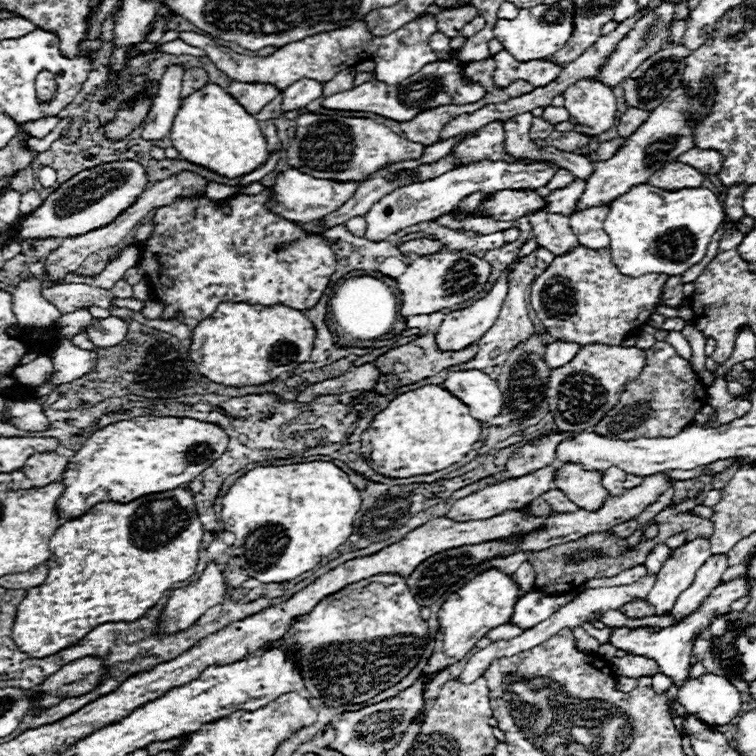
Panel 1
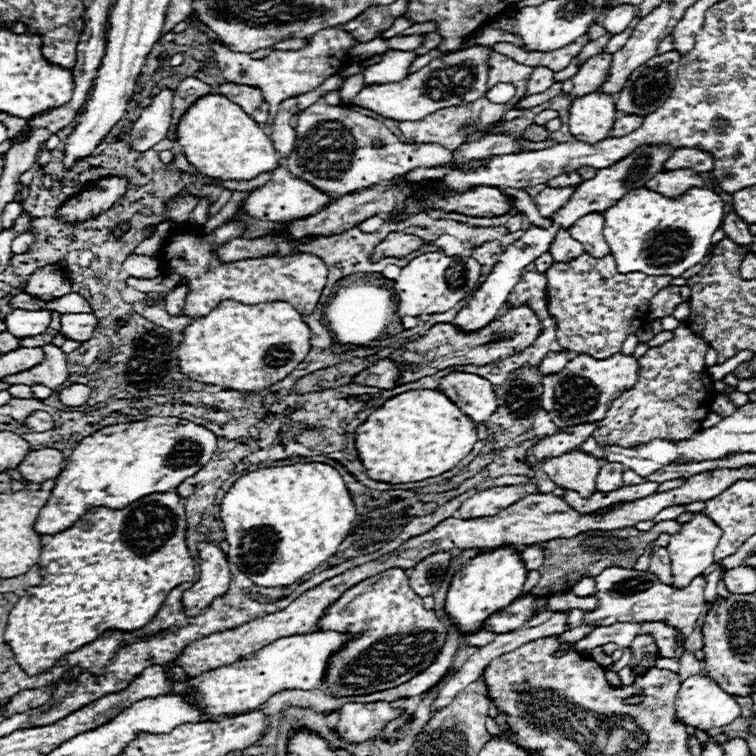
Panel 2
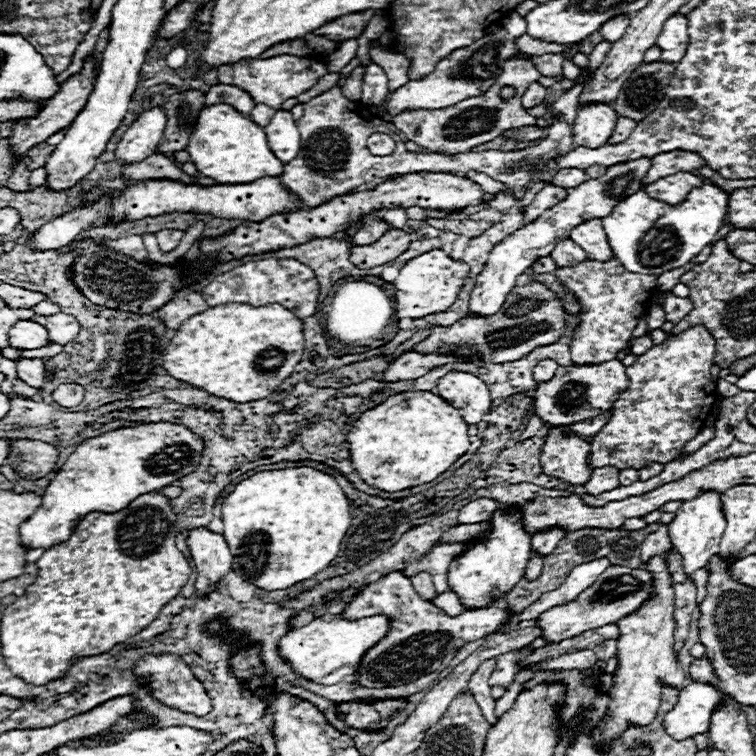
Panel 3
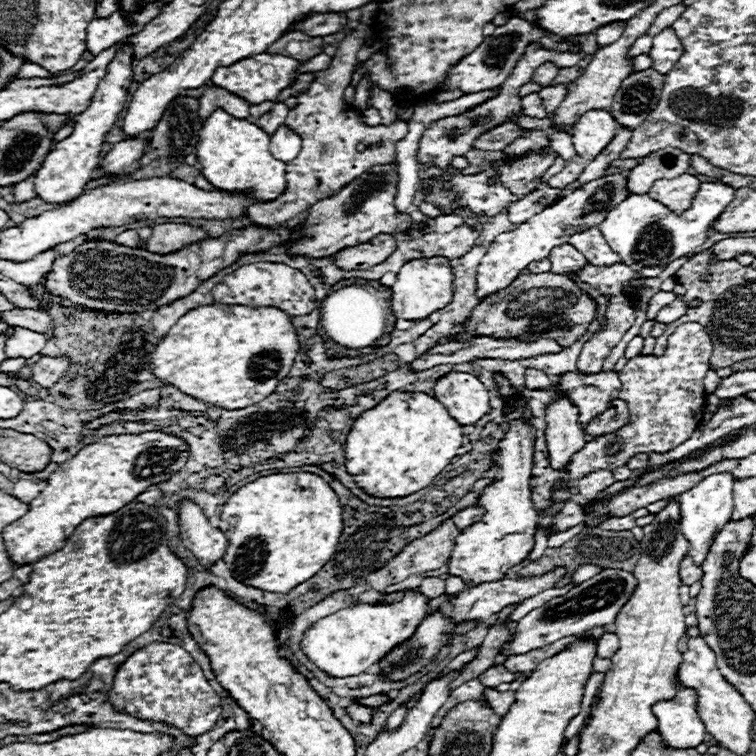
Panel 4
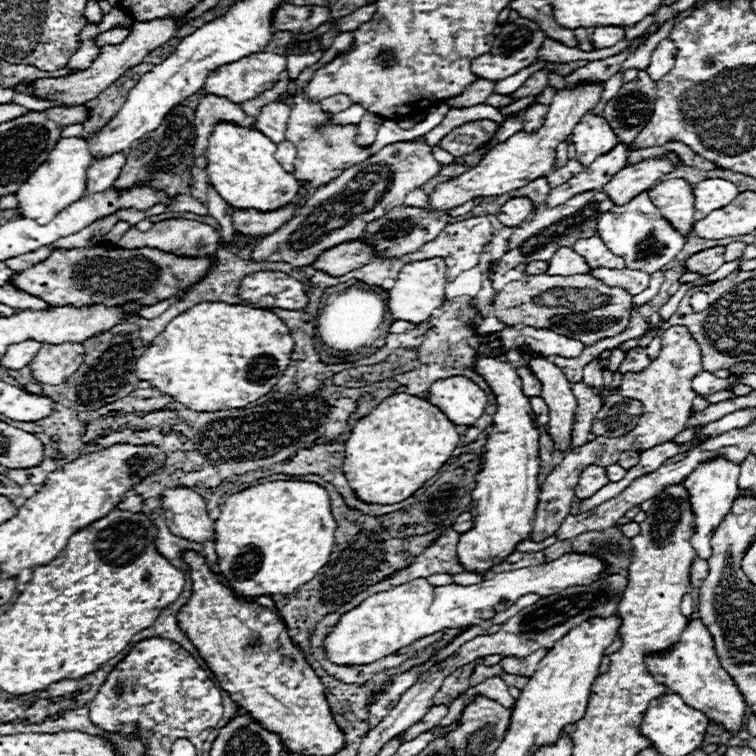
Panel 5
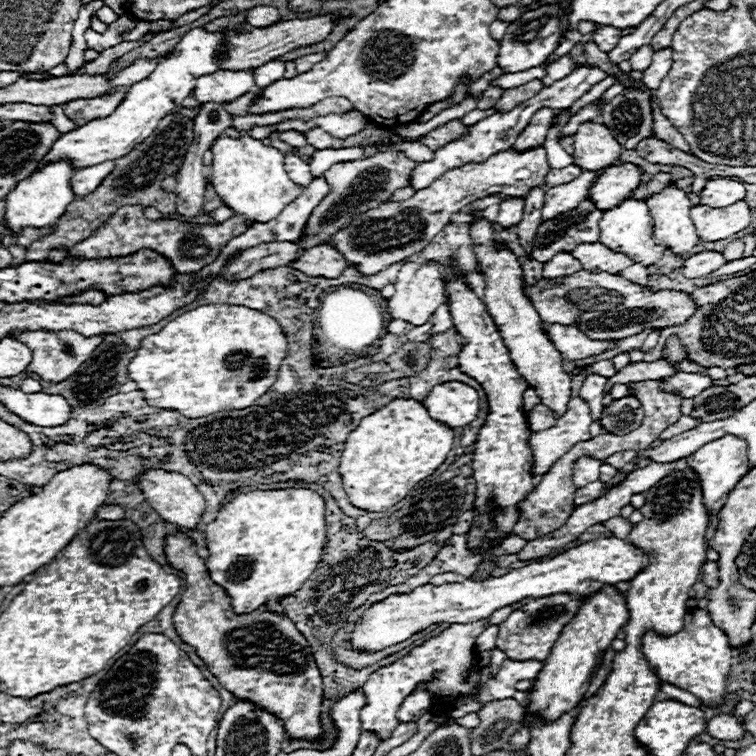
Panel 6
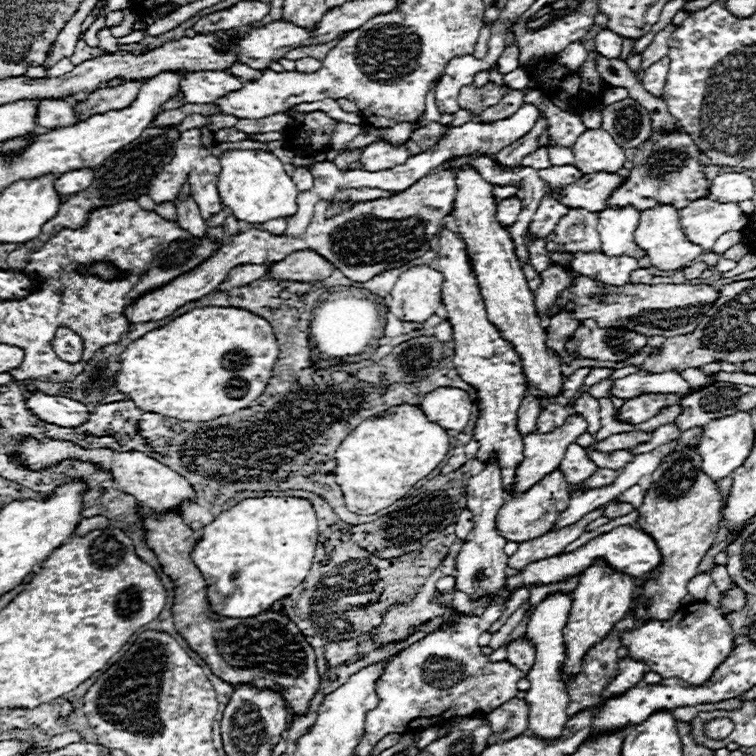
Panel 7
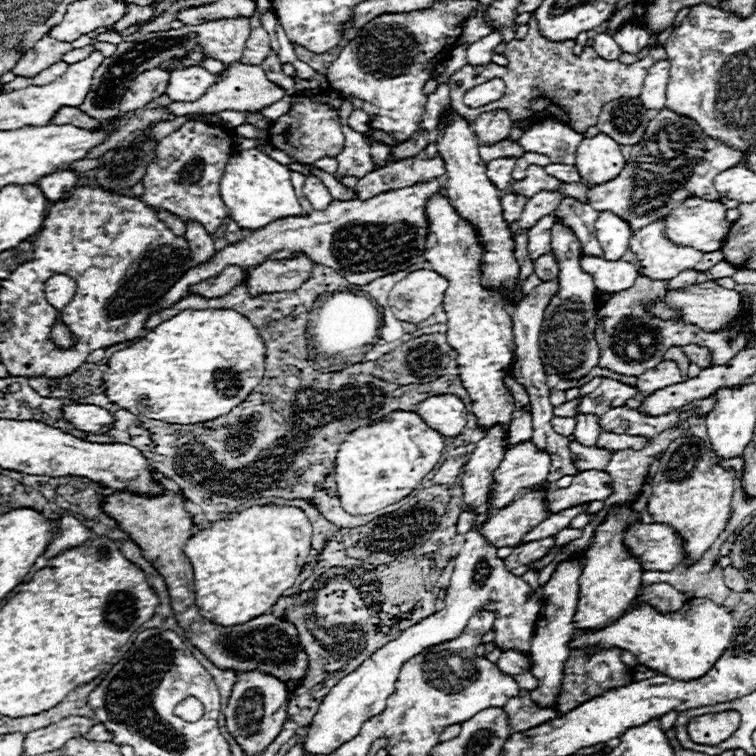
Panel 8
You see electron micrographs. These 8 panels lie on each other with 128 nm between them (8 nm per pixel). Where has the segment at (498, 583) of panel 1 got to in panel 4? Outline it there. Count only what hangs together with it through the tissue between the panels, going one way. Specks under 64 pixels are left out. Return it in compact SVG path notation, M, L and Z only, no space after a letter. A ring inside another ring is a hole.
M496 372L494 382L498 384L500 396L508 400L508 406L504 412L506 412L506 422L510 424L510 430L498 442L498 450L492 458L492 466L500 468L498 476L490 486L486 486L480 492L480 498L476 502L486 512L474 526L462 530L452 550L448 574L460 576L466 582L466 586L478 586L482 582L502 580L512 566L520 564L534 546L534 532L540 518L534 508L532 488L530 488L536 428L530 424L530 420L526 420L524 402L518 400L510 380L502 372Z

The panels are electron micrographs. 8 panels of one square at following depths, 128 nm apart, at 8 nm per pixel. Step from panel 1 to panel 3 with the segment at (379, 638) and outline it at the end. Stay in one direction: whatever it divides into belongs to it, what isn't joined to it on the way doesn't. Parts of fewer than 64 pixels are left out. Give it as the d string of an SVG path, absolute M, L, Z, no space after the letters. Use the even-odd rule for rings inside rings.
M392 572L386 574L384 578L380 578L378 582L372 582L370 586L366 586L362 592L358 592L354 596L354 600L350 602L350 606L342 612L344 618L364 618L364 616L374 616L374 614L386 614L390 618L394 618L394 626L392 632L384 638L384 642L378 642L378 646L370 648L370 652L366 654L366 658L362 660L362 666L358 668L358 682L366 688L386 688L386 686L404 686L408 682L418 680L424 674L436 672L446 656L446 648L454 648L454 646L462 646L462 642L474 642L478 638L484 638L492 632L496 632L496 628L500 624L504 624L508 620L508 612L502 608L480 608L480 610L466 610L460 616L448 616L444 610L436 608L432 602L420 598L414 588L410 578L406 578L400 572Z

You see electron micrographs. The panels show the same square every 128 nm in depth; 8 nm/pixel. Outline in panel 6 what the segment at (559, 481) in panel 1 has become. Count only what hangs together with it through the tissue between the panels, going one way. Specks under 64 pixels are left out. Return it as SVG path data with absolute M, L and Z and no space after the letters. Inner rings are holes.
M486 218L470 224L470 238L474 242L474 254L478 262L478 272L484 276L484 304L494 324L498 326L510 358L518 366L518 372L536 390L542 404L562 416L570 400L570 376L562 370L562 356L544 332L544 322L540 320L532 300L524 294L524 278L518 258L508 248L496 248L494 228Z

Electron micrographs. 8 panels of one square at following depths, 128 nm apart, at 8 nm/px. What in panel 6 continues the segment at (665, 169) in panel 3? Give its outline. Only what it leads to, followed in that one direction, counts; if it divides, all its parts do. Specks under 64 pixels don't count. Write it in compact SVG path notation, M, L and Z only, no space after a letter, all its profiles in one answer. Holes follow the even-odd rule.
M620 164L606 168L590 186L588 200L598 206L598 210L608 210L610 206L618 206L622 198L628 198L630 190L638 186L642 172L634 164Z

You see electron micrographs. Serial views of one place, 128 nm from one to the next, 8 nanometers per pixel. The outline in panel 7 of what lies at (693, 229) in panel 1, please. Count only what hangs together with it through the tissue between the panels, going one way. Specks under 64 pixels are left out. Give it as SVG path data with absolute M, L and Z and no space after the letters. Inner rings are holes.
M724 172L712 180L710 198L716 202L742 202L754 196L754 182L742 172ZM606 208L598 212L598 234L602 242L602 252L610 256L644 256L638 246L634 246L634 230L640 222L640 214L630 208Z

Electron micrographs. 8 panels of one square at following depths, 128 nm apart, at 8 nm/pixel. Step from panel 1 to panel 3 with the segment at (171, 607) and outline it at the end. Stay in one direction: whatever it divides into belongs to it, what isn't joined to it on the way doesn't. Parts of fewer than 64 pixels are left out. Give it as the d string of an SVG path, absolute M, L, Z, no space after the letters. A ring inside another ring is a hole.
M202 526L188 530L186 544L198 570L196 592L206 594L220 582L224 574L232 570L232 554L222 534L210 532Z

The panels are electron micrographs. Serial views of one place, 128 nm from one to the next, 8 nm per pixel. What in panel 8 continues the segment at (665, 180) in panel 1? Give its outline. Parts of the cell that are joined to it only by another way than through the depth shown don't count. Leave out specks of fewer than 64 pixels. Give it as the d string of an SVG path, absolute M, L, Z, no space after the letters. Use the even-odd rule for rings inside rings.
M664 220L636 230L630 238L630 250L642 266L640 276L650 280L670 280L682 270L694 270L704 256L702 250L676 246L664 238Z

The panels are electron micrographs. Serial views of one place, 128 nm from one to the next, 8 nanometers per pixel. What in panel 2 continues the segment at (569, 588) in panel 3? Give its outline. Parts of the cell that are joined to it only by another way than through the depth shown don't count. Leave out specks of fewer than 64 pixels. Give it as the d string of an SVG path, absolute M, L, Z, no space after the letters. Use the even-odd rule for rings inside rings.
M582 576L582 578L578 580L578 584L574 584L574 588L570 588L570 590L580 597L594 595L596 592L594 576Z

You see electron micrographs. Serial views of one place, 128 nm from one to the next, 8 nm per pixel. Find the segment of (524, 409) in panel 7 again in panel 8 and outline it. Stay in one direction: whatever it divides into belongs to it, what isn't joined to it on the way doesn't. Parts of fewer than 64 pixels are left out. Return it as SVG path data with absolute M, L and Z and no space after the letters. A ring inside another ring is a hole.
M516 410L514 418L510 422L510 432L508 432L508 448L522 444L532 438L532 418L524 410Z

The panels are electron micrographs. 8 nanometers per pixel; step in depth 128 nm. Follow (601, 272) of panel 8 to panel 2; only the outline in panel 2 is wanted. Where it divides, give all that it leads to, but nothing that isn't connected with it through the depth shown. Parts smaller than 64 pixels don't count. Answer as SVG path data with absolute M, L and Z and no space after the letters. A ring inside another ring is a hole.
M586 214L582 216L568 232L572 238L582 242L584 250L594 258L604 258L610 254L608 242L602 234L604 228L604 216L602 214Z

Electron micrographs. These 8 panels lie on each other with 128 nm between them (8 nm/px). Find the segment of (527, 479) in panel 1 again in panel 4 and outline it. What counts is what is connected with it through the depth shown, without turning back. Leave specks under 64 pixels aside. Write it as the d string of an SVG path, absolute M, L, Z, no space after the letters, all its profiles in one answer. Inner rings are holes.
M468 506L468 508L464 508L462 512L454 514L454 516L452 516L452 520L454 520L454 524L456 524L460 530L464 530L464 528L472 526L472 524L478 520L478 516L480 516L478 506Z

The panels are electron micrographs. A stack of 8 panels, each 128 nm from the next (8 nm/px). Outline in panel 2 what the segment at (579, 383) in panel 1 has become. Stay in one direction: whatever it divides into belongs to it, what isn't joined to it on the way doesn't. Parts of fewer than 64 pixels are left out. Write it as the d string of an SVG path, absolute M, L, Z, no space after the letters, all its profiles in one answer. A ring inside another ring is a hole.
M578 354L564 366L562 372L542 378L544 392L540 398L540 406L552 416L552 422L558 428L596 422L606 416L610 402L618 398L618 394L634 386L636 376L638 376L638 362L632 356L614 354L606 360L596 360L590 358L588 354Z

